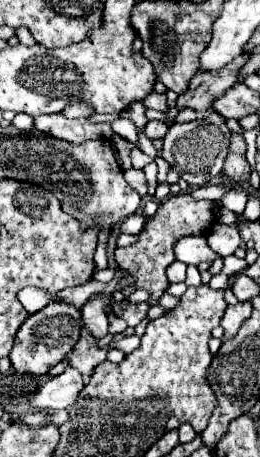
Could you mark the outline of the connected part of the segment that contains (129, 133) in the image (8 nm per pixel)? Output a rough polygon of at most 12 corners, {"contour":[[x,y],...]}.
{"contour":[[127,118],[111,122],[113,132],[139,148],[135,124]]}

